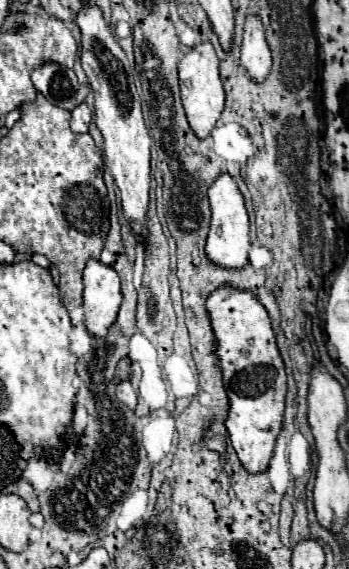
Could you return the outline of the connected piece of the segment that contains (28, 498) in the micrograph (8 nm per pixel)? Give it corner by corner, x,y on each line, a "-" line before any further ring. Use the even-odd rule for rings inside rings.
21,481
21,483
19,483
19,487
17,487
17,495
27,503
27,507
29,507
29,511
31,511
31,513
37,513
37,511
39,511
37,495
33,493
33,489
31,489
31,485
29,485
29,483

